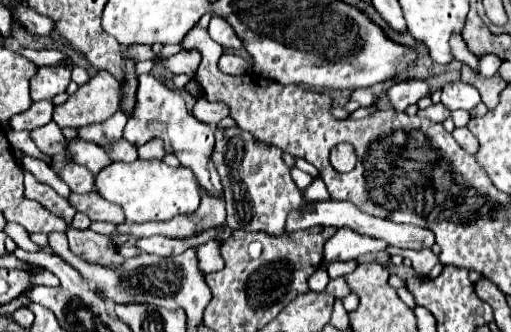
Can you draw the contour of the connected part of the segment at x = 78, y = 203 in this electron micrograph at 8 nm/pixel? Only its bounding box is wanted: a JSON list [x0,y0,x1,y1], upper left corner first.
[67,192,125,224]

